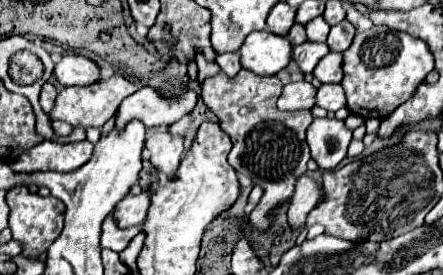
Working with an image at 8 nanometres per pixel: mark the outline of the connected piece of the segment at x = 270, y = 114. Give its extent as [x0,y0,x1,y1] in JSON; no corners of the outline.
[202,70,312,232]

